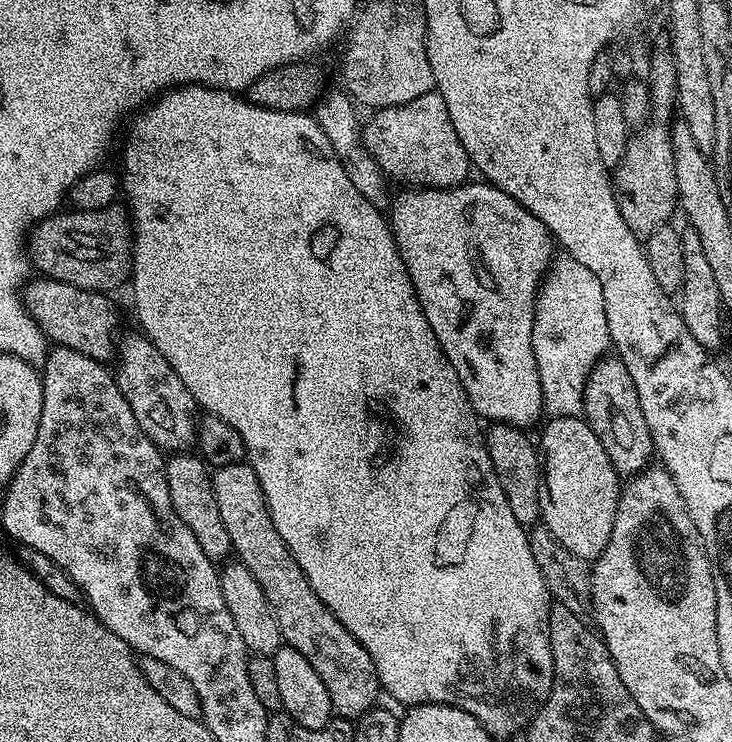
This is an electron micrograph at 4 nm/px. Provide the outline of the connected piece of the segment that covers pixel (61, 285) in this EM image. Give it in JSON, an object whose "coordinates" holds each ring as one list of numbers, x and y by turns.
{"coordinates":[[47,278,29,279,22,289,24,309,32,315,34,322,42,329,53,345,78,350,101,362,115,357,118,347,116,332,116,308,109,297,102,292,82,290,66,282]]}

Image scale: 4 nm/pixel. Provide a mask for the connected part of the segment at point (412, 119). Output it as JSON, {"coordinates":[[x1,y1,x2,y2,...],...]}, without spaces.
{"coordinates":[[433,90,402,106,378,108,362,124,362,139,369,156,381,172,408,186,422,188,456,188,469,179,470,165,462,142,454,131,454,122,446,110,446,102]]}

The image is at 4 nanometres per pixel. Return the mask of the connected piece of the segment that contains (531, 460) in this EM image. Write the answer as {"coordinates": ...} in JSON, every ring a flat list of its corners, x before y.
{"coordinates":[[512,424,487,425,484,432,486,454,490,454,490,466,494,466,494,474,498,474,498,482,502,486,502,494,506,494,506,502,514,518,525,526,532,526,540,520,540,473,542,465,537,445,528,437,529,433]]}

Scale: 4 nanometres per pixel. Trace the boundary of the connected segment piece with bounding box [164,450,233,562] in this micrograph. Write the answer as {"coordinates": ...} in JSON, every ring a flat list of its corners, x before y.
{"coordinates":[[185,450,169,455,165,459,164,473,166,486,170,490,170,502,174,502,174,510,178,518,182,518,186,526,190,526,190,534,198,538,198,546,202,546,202,554,206,554,214,562,227,561,233,555,232,543,230,533,222,523,222,514,218,511,218,498,214,498,209,465,205,464,199,455]]}

